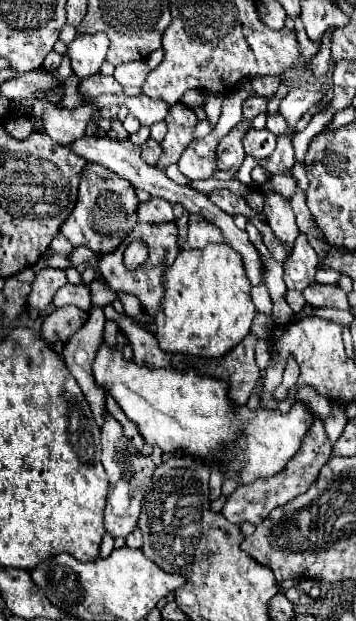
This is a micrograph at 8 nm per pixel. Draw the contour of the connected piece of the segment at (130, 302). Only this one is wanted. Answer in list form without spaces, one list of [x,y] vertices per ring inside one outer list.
[[[117,292],[117,298],[119,298],[119,302],[123,304],[125,314],[129,314],[129,316],[137,316],[141,322],[151,322],[151,318],[147,318],[147,316],[143,314],[143,310],[139,310],[139,300],[137,300],[133,294]]]

